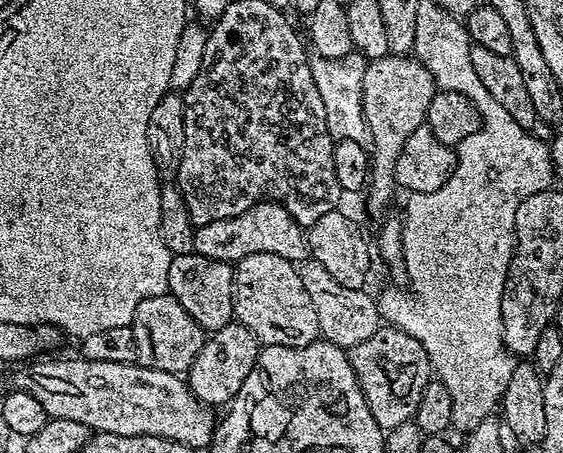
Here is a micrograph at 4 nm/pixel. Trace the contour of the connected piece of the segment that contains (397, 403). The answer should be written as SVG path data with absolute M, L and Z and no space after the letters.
M386 325L363 340L363 344L348 347L347 353L365 403L371 408L371 414L382 431L388 432L399 428L399 424L414 421L419 400L423 400L423 390L435 374L423 344L396 326Z

